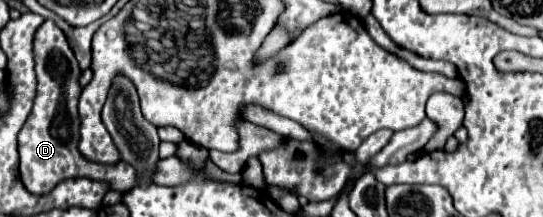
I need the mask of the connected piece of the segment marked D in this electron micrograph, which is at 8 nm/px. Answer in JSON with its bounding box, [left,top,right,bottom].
[19,19,135,195]

